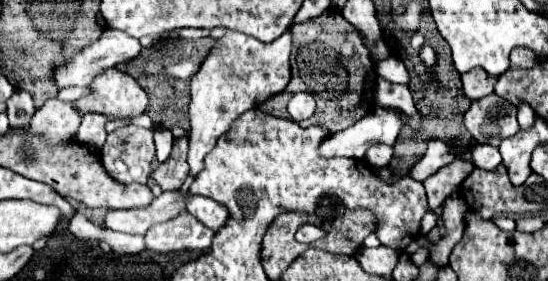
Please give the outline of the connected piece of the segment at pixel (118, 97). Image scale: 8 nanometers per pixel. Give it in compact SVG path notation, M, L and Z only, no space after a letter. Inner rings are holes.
M107 68L95 76L93 84L89 84L89 90L91 92L87 96L81 96L73 102L81 116L95 112L107 116L107 120L117 120L133 118L145 112L147 94L143 88L129 74L115 68Z

